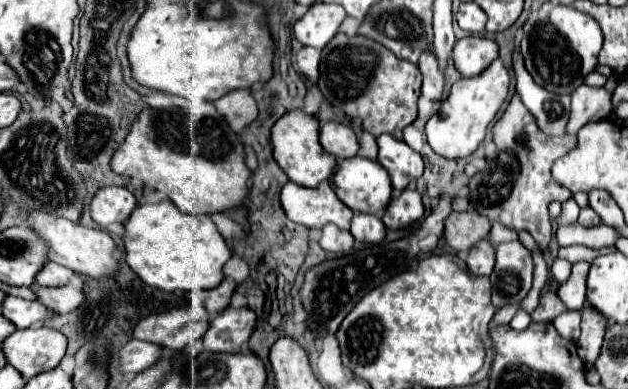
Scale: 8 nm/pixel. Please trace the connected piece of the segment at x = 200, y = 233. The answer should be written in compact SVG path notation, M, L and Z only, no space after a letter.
M171 200L137 206L125 222L125 260L129 268L149 286L173 290L209 290L223 280L223 264L231 258L225 238L209 216L183 214Z

